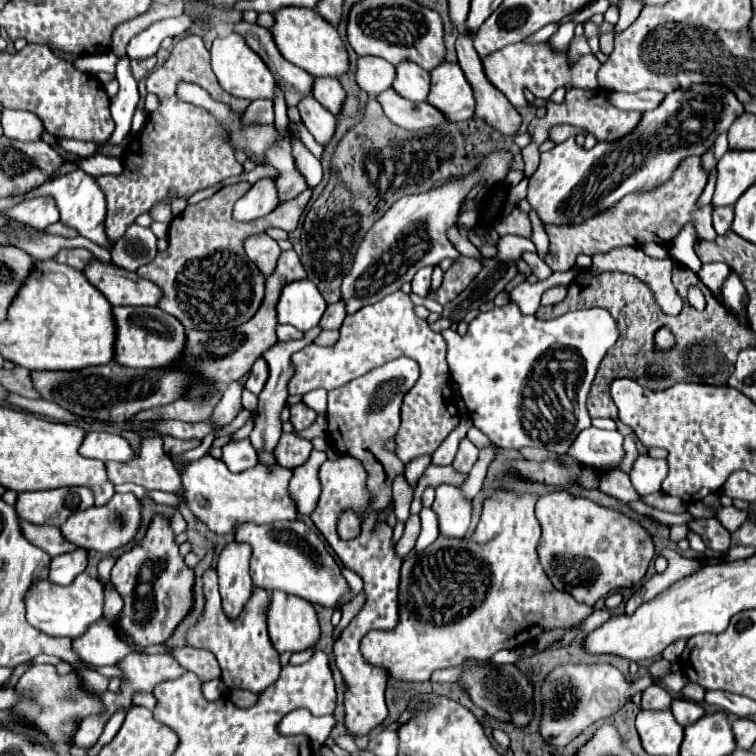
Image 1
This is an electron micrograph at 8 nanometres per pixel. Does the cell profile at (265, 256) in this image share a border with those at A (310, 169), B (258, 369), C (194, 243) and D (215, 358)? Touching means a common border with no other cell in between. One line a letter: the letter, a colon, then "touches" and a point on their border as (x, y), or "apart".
A: apart
B: apart
C: touches (249, 257)
D: touches (276, 265)

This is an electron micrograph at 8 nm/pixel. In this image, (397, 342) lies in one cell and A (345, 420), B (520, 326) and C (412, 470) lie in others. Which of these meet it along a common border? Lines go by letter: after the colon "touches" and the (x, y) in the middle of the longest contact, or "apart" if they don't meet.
A: touches (382, 365)
B: touches (446, 358)
C: touches (416, 456)

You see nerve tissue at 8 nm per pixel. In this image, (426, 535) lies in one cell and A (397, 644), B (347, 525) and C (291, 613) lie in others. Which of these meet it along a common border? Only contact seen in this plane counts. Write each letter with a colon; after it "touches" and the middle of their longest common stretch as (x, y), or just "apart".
A: touches (427, 547)
B: apart
C: apart

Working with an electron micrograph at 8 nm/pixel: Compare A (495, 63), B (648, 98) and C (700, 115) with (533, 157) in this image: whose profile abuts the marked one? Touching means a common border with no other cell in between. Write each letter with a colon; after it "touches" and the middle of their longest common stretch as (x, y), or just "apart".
A: touches (582, 88)
B: touches (617, 107)
C: touches (624, 134)

